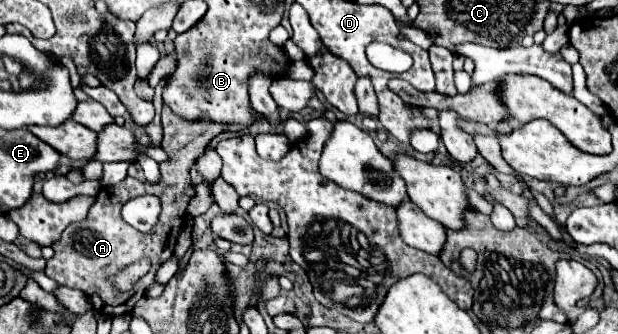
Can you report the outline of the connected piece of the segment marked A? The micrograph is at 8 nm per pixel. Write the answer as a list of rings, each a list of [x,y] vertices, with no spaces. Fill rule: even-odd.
[[[167,107],[163,109],[161,121],[163,121],[161,149],[169,155],[167,161],[159,163],[161,181],[149,183],[149,181],[125,177],[117,185],[103,187],[101,195],[97,195],[97,201],[89,209],[89,217],[81,223],[71,223],[61,233],[61,239],[51,245],[55,255],[47,261],[47,267],[45,267],[45,275],[55,279],[59,285],[65,285],[65,287],[71,287],[71,289],[81,289],[91,299],[93,309],[95,309],[95,305],[111,305],[109,301],[113,301],[113,317],[131,313],[133,305],[141,299],[141,295],[145,295],[147,287],[155,281],[155,273],[161,267],[161,263],[167,261],[173,255],[177,237],[179,237],[179,233],[185,225],[187,201],[193,195],[189,169],[193,167],[197,153],[201,153],[201,149],[205,149],[205,145],[215,135],[219,135],[221,131],[243,129],[243,127],[213,125],[209,121],[195,121],[195,123],[181,121],[181,117],[173,117]],[[147,193],[157,195],[161,199],[161,215],[159,215],[157,225],[149,233],[141,233],[141,231],[137,231],[135,227],[131,227],[129,223],[123,221],[121,207],[127,201],[131,201],[139,195],[147,195]],[[141,259],[151,259],[151,271],[145,277],[141,277],[141,281],[137,281],[129,291],[119,291],[109,281],[109,277],[117,275],[127,265],[141,261]]]

